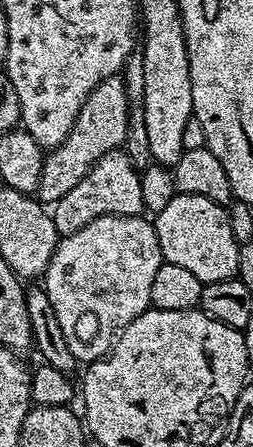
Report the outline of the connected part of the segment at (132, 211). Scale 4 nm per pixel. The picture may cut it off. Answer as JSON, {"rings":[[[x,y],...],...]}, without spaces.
{"rings":[[[113,149],[100,157],[58,201],[52,202],[51,212],[58,234],[66,235],[79,231],[92,220],[100,216],[137,216],[145,213],[143,190],[140,189],[140,172],[131,163],[131,159],[121,149]]]}

